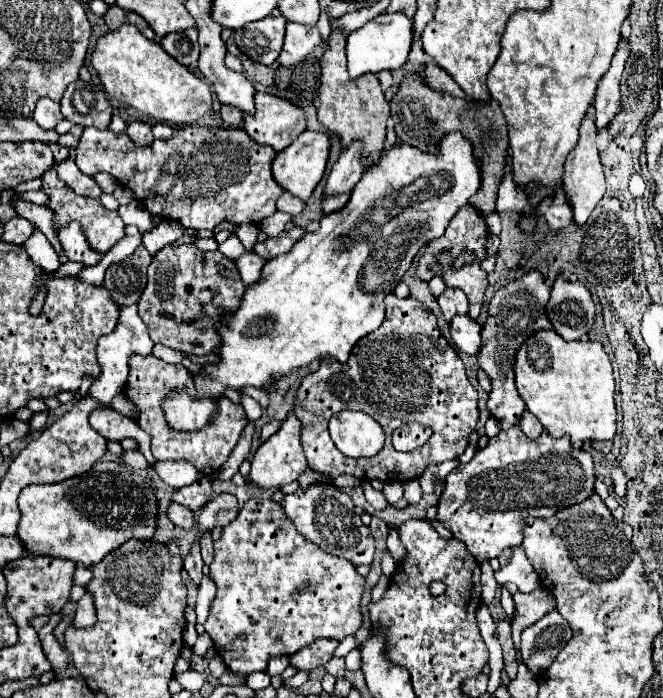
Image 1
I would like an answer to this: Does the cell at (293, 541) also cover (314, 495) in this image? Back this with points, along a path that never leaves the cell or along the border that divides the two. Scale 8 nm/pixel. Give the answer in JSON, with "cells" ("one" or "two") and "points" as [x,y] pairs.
{"cells":"two","points":[[280,502],[287,516],[293,521],[295,528],[303,536],[306,536],[307,540],[318,544],[325,552],[350,560],[356,567]]}

